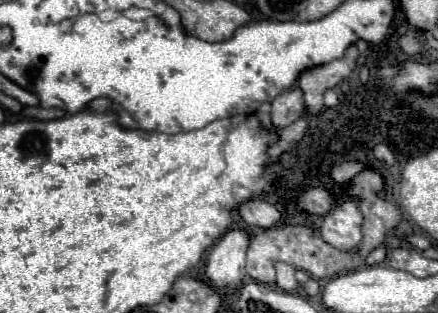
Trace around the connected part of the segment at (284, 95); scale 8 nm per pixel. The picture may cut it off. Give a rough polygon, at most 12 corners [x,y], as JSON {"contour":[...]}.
{"contour":[[293,86],[271,102],[273,126],[303,118],[303,90]]}

